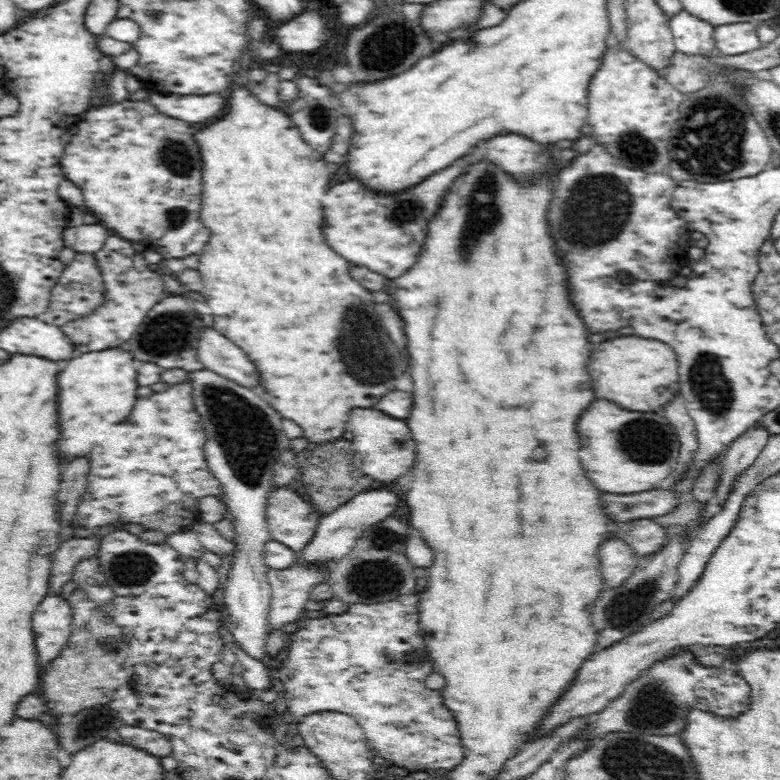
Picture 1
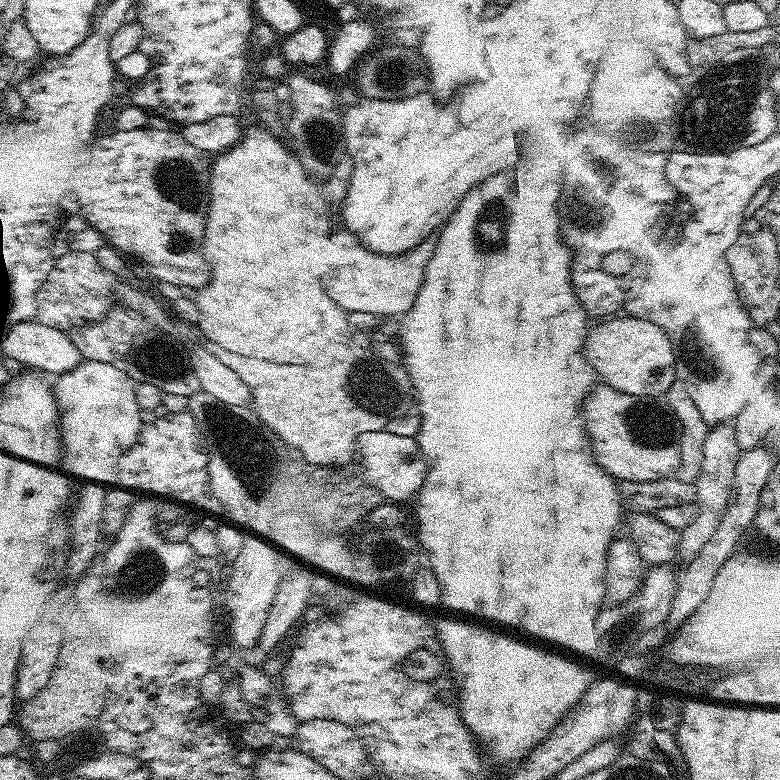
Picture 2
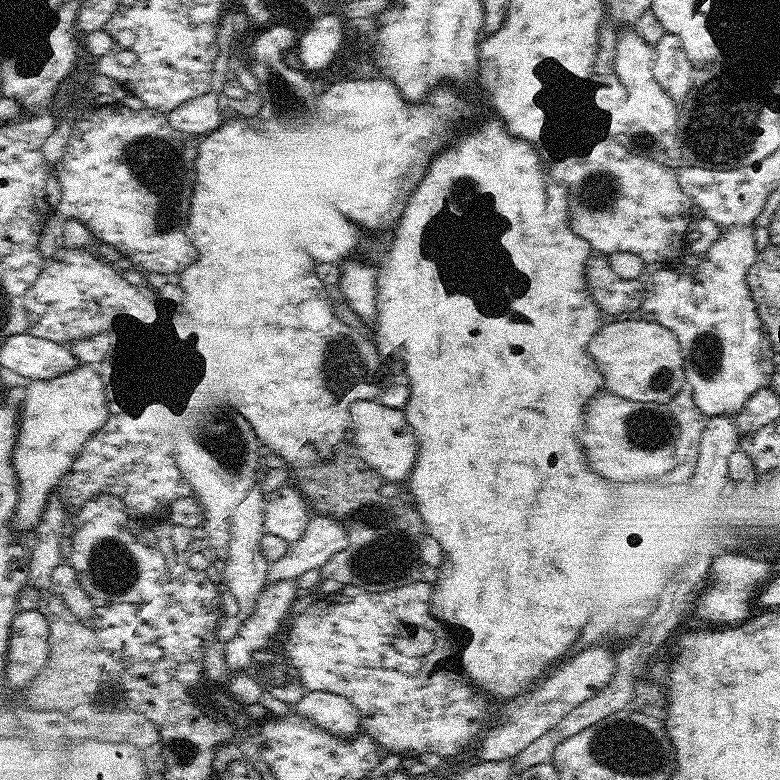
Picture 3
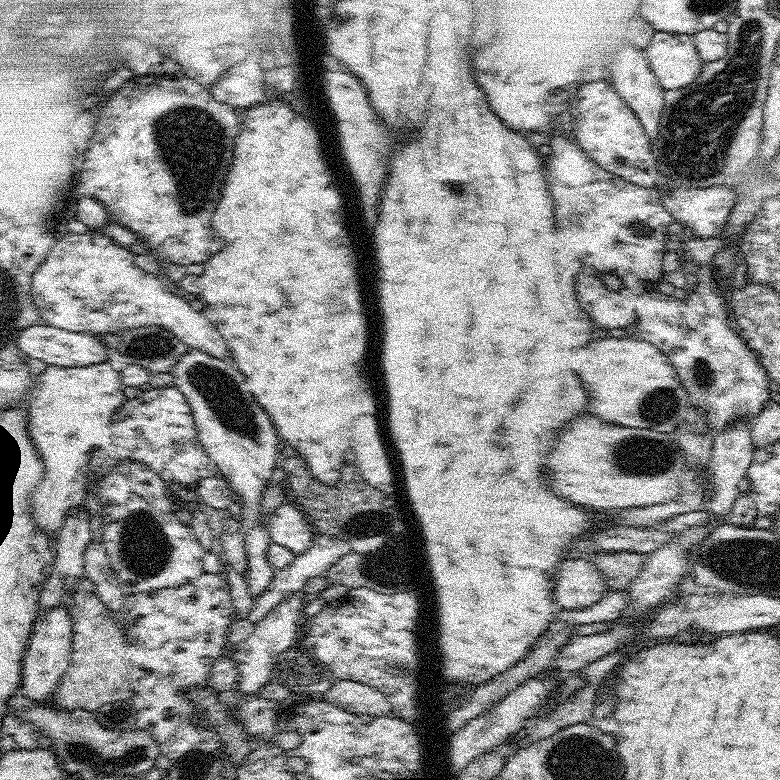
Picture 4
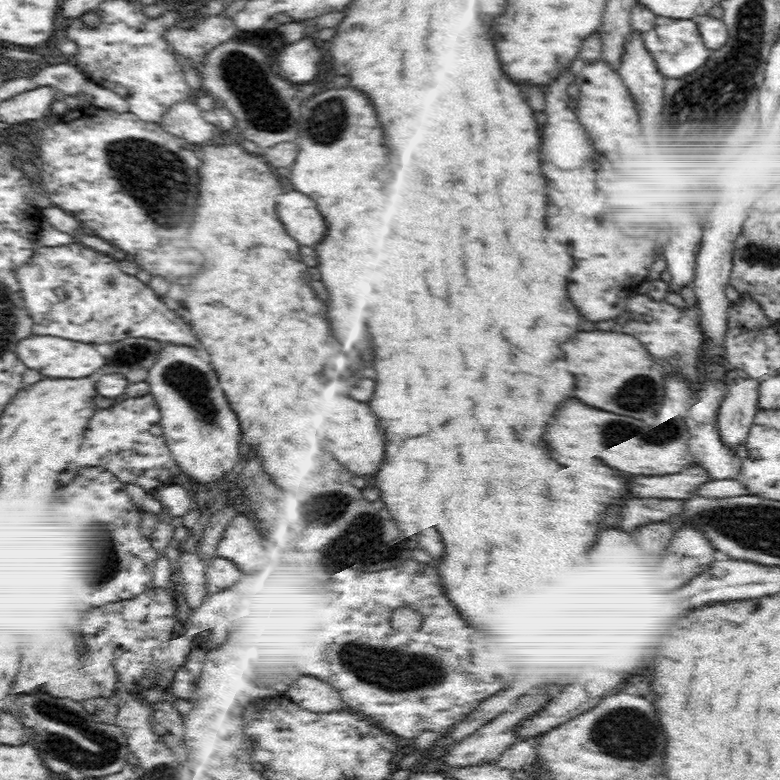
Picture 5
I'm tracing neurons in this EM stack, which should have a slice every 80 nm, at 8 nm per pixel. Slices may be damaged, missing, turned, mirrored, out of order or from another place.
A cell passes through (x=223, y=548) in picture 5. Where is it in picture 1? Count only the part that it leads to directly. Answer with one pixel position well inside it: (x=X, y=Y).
(x=290, y=519)

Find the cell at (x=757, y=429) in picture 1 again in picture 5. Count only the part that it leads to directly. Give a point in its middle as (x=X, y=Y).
(x=777, y=390)

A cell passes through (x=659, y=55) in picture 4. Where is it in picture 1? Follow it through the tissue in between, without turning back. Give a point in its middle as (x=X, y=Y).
(x=692, y=37)

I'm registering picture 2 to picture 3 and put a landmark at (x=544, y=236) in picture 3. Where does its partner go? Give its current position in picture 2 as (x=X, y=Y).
(x=535, y=245)

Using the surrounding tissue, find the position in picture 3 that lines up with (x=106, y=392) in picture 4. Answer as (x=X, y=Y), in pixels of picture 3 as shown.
(x=79, y=410)

